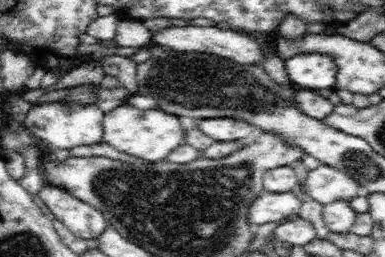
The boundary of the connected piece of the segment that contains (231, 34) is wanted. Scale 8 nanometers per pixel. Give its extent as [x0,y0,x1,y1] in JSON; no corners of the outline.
[150,26,262,64]

